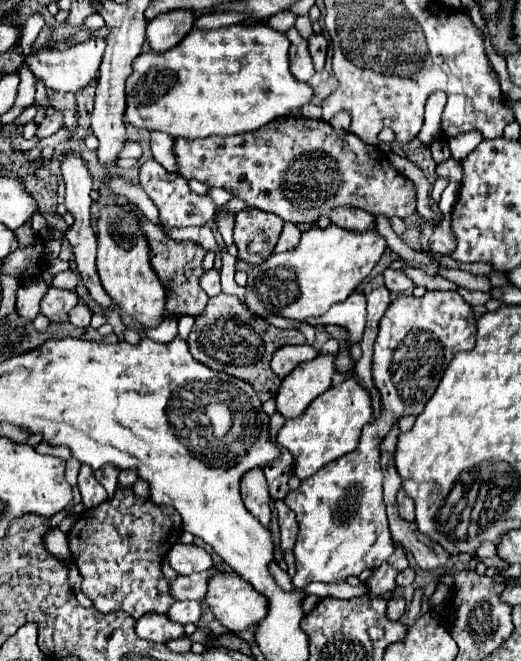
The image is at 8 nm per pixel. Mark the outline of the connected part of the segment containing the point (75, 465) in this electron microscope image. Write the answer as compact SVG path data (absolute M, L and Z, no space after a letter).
M70 458L68 462L66 462L66 482L68 484L72 484L72 486L76 486L76 476L78 476L78 468L80 468L80 462L76 460L76 458Z

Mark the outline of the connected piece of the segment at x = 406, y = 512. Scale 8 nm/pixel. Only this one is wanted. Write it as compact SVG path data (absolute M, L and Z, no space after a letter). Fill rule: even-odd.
M402 488L398 490L398 512L404 520L408 520L408 522L414 520L414 502L406 496L406 492Z

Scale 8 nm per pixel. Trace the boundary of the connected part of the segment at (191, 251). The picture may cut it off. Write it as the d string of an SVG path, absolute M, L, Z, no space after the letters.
M142 220L142 228L144 228L148 244L150 244L150 256L152 256L150 260L152 260L152 266L156 270L158 278L162 280L162 284L172 284L172 292L168 296L166 310L176 312L176 314L200 316L200 312L204 312L206 302L208 302L206 292L200 288L200 278L204 274L202 260L206 256L206 250L202 246L198 246L196 242L190 242L190 240L172 240L172 238L168 238L150 220Z

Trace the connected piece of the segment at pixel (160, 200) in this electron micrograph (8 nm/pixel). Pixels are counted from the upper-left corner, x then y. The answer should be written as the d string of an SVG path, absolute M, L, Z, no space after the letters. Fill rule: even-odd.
M148 160L146 164L140 166L140 186L146 190L146 194L152 198L152 202L158 208L160 214L160 224L164 226L164 230L172 230L172 228L188 228L188 226L206 226L214 214L216 214L216 204L208 198L208 196L198 196L190 190L188 180L178 176L178 174L170 174L166 172L158 162Z

